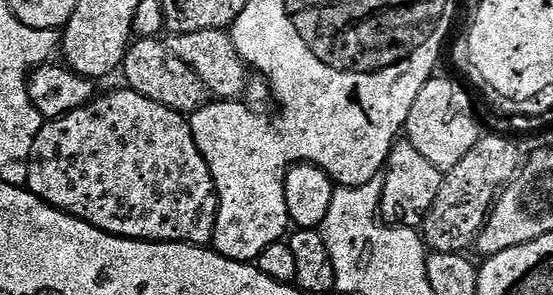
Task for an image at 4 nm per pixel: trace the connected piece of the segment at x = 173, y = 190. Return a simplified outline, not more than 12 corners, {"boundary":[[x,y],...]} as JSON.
{"boundary":[[132,89],[45,121],[28,192],[134,241],[211,246],[189,118]]}

